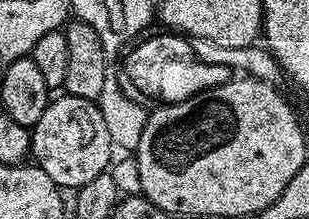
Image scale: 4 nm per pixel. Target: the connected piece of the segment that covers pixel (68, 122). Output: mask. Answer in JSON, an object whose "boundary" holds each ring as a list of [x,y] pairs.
{"boundary":[[[60,94],[60,99],[52,98],[47,104],[41,121],[30,128],[30,158],[59,188],[78,189],[89,185],[93,177],[104,174],[113,162],[113,144],[109,129],[105,129],[105,117],[101,117],[98,102],[82,99],[76,95]]]}

